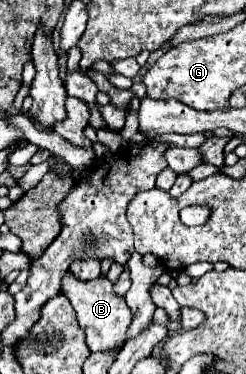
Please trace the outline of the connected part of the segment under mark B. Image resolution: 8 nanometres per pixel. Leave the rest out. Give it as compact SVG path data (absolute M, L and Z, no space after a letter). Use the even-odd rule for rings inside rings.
M72 272L62 276L62 294L70 300L72 308L78 314L78 324L86 332L86 342L92 352L110 350L126 342L126 326L130 324L130 308L124 298L112 290L112 284L106 276L94 280L80 280Z

